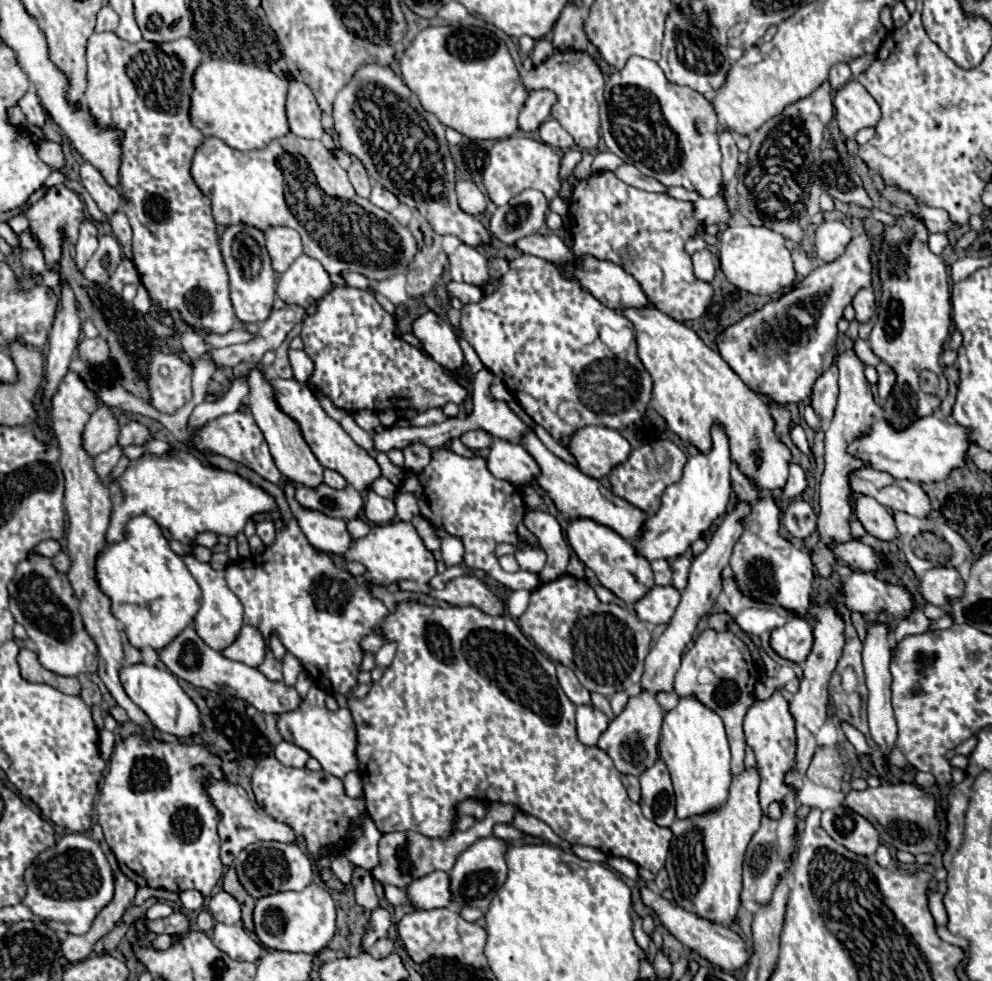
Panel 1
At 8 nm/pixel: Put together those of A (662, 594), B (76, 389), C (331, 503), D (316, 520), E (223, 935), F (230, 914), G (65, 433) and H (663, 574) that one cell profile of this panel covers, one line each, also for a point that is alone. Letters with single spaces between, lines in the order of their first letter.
A
B G
C
D
E
F
H

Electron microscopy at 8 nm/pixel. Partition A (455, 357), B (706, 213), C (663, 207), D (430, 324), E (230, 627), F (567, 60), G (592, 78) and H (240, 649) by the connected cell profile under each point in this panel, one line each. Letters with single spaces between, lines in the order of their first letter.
A D
B
C
E
F G
H

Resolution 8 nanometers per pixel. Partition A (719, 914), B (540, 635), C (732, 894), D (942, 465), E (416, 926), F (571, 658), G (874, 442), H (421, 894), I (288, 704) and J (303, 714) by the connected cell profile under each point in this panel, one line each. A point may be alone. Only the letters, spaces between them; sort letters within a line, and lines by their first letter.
A C
B F
D G
E
H
I
J

